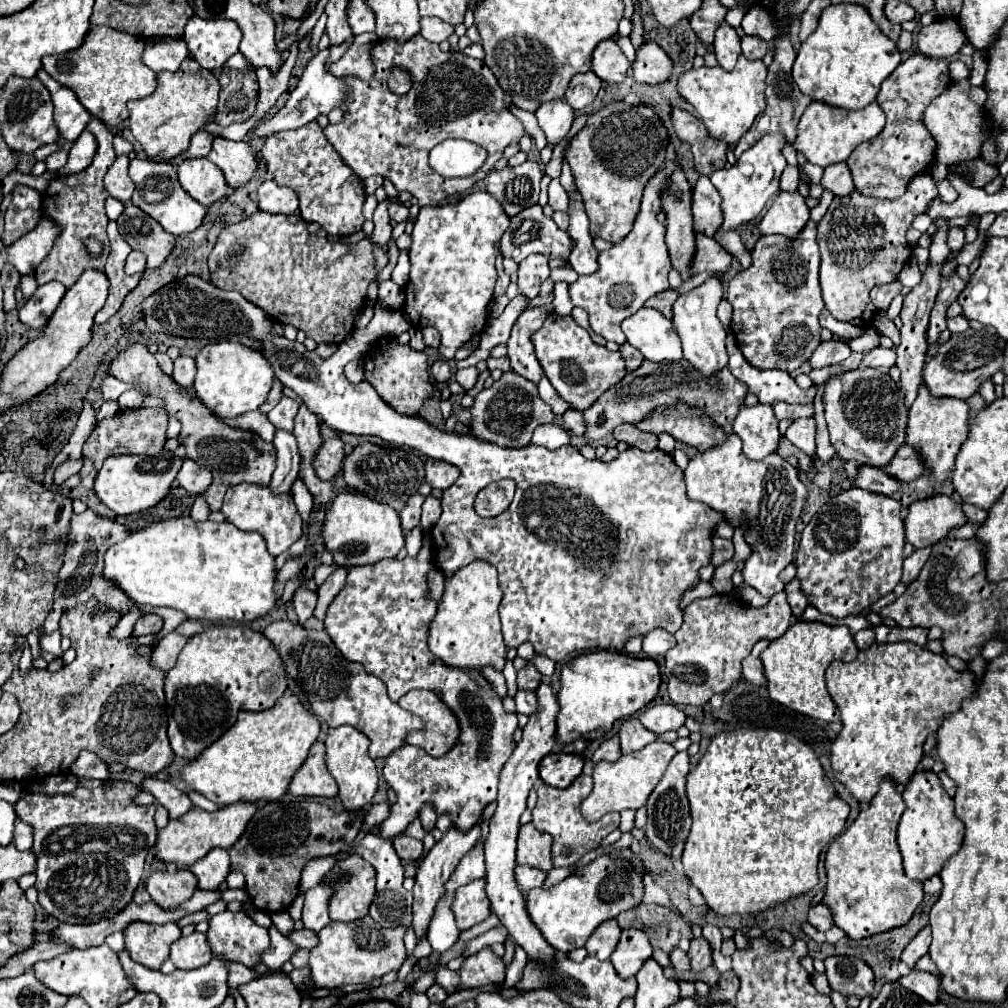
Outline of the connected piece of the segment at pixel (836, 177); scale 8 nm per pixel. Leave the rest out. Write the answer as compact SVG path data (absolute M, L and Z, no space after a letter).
M836 163L824 169L824 177L820 181L820 185L830 191L832 195L850 195L854 191L852 179L850 179L850 169L846 167L846 163Z

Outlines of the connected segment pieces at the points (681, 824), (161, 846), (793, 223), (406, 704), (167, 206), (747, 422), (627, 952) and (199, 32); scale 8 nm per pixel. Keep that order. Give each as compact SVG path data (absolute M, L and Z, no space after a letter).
M680 751L674 755L674 759L670 761L664 777L660 779L660 783L656 785L654 793L650 795L646 809L648 809L648 823L646 823L646 837L650 839L650 843L654 847L658 847L662 853L670 855L670 857L678 857L682 853L686 835L690 831L692 819L690 819L690 811L688 811L688 799L686 799L686 775L690 771L690 755L688 751Z
M234 803L234 805L228 805L214 813L208 813L208 811L202 811L196 807L194 811L188 811L186 815L182 815L180 819L170 819L164 829L158 829L158 841L156 841L154 855L156 855L156 859L160 859L164 863L172 863L180 869L192 867L198 859L202 859L214 847L230 849L240 839L246 823L254 815L254 811L256 811L254 803Z
M780 193L766 215L762 217L758 229L760 235L784 235L784 237L798 237L798 233L808 223L810 209L804 203L804 197L800 193Z
M410 691L404 697L400 697L398 705L418 715L426 723L426 729L414 731L410 737L406 737L406 743L422 747L432 757L440 757L456 745L460 737L458 719L454 711L446 707L434 691Z
M134 159L130 163L130 177L136 183L132 203L138 209L142 209L146 215L156 219L164 227L164 231L178 237L178 235L192 233L202 225L208 209L204 205L200 205L198 201L194 201L182 189L182 185L178 181L178 175L176 175L176 169L170 163L156 163L156 161L150 161L150 159L144 159L144 161Z
M742 405L742 411L738 413L732 431L742 439L744 453L754 461L774 453L780 443L778 419L774 417L770 405Z
M622 931L618 947L610 955L610 963L614 965L616 973L626 979L634 977L650 957L652 947L646 935L642 935L642 931Z
M196 15L184 31L190 57L208 71L220 69L234 53L238 53L240 39L242 31L234 21L206 21Z

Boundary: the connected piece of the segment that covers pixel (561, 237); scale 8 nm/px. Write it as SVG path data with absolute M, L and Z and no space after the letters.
M532 205L532 207L524 209L522 213L518 213L516 217L510 219L510 227L502 235L500 249L502 249L502 255L504 257L510 257L516 263L520 263L528 255L532 255L532 253L546 255L548 259L554 259L554 257L568 259L568 255L572 251L572 245L568 245L568 231L562 231L550 217L546 217L542 213L542 207L540 205Z

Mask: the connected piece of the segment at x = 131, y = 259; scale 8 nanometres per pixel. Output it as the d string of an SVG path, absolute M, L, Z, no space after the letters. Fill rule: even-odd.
M132 251L126 261L126 273L134 275L134 273L142 273L144 269L146 269L146 255L140 251Z

